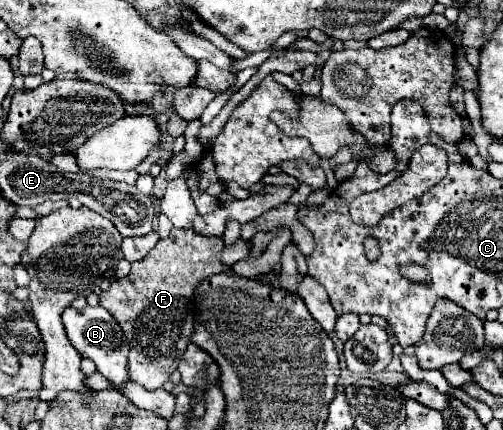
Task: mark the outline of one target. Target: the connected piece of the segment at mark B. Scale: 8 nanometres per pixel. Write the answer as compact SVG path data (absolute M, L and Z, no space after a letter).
M87 305L85 311L77 311L73 307L67 307L63 313L63 325L67 331L69 341L79 351L81 357L93 359L97 365L97 371L107 377L115 385L125 385L129 379L129 345L125 345L125 335L121 333L121 327L117 321L113 321L113 315L103 307L91 307Z

